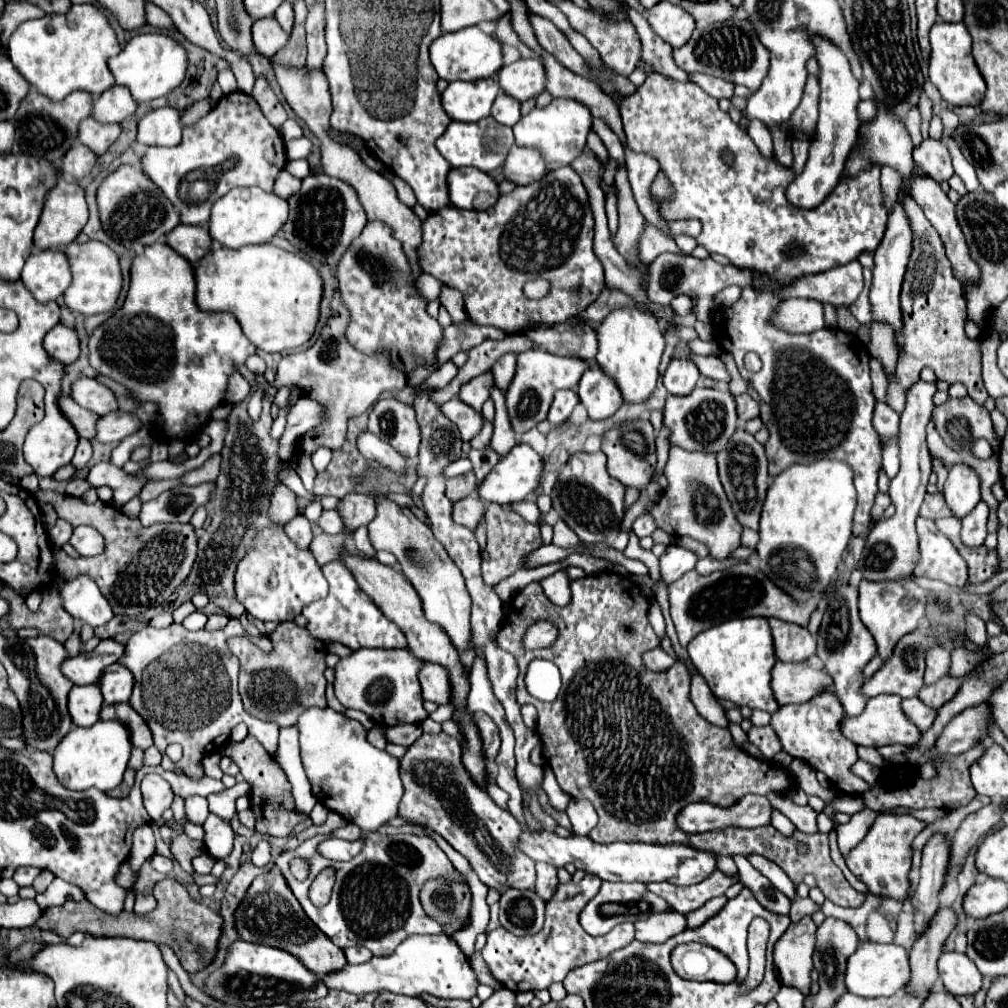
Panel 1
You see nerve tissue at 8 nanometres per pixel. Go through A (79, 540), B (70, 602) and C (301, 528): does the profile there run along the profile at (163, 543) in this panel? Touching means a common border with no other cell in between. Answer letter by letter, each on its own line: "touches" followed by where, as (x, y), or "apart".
A: touches (102, 536)
B: touches (98, 588)
C: apart

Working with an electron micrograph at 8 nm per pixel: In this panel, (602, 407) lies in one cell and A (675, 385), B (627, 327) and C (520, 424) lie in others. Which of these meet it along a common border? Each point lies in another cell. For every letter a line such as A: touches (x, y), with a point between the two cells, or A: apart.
A: apart
B: touches (610, 380)
C: touches (582, 375)

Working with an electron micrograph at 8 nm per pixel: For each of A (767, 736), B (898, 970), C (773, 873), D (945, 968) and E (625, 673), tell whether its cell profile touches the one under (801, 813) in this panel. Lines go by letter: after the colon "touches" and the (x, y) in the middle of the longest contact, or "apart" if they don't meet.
A: apart
B: apart
C: apart
D: apart
E: touches (805, 832)

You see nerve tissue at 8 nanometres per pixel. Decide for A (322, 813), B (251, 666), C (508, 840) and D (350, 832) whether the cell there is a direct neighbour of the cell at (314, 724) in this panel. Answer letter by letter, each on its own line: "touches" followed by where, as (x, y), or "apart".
A: touches (324, 805)
B: touches (307, 710)
C: touches (402, 786)
D: touches (357, 825)

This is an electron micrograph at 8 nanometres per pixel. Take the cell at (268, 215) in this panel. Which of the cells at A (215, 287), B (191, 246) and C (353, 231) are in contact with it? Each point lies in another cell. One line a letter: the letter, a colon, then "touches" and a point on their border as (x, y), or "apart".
A: touches (228, 247)
B: touches (209, 235)
C: touches (286, 217)

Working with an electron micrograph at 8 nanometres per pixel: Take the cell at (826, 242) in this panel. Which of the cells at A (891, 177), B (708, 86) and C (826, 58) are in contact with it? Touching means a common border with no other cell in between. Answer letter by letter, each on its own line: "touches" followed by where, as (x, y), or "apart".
A: touches (881, 194)
B: touches (704, 90)
C: touches (803, 208)

